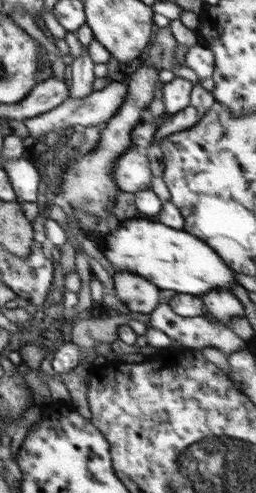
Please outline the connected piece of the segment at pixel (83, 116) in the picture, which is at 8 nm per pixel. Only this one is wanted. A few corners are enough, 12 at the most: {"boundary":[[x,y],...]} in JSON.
{"boundary":[[112,81],[82,99],[22,120],[29,143],[50,131],[99,127],[124,102],[126,82]]}

